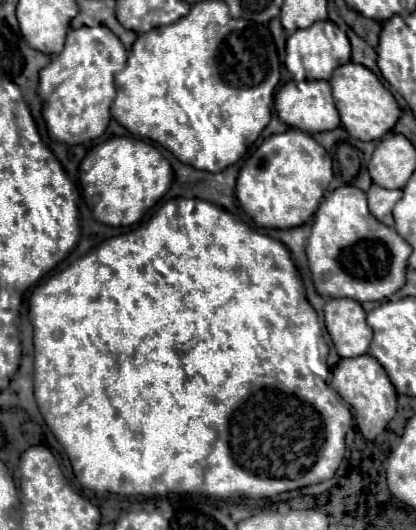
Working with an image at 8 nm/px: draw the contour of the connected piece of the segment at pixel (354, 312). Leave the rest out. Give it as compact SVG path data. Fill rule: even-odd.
M330 299L324 307L326 329L340 357L358 357L368 353L372 329L366 323L366 311L354 299Z

